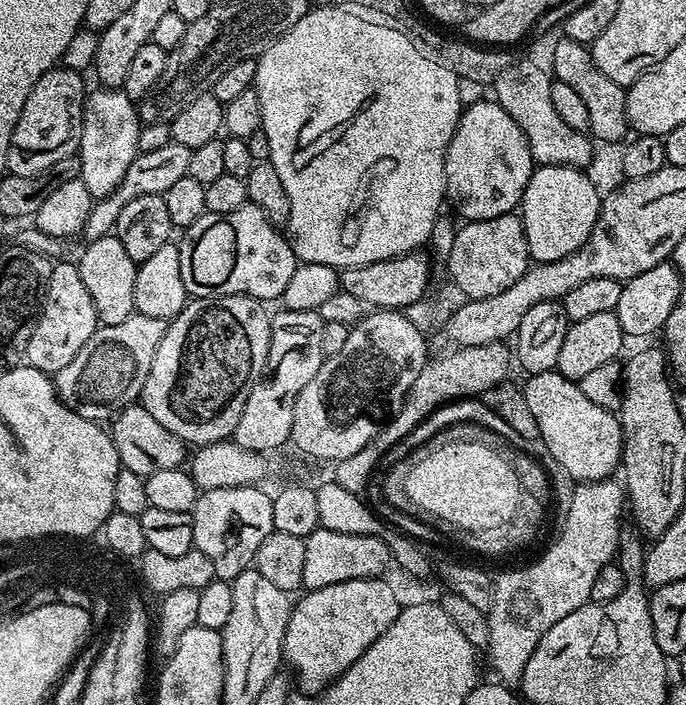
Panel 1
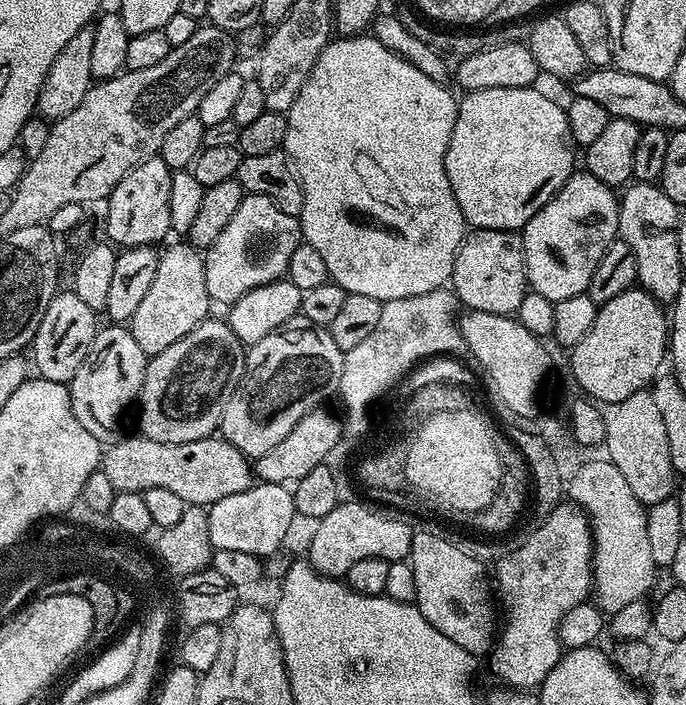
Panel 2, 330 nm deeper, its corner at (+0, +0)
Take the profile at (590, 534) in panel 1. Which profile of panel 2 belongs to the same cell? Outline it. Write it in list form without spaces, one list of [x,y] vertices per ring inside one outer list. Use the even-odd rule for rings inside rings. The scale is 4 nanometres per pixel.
[[[611,461],[584,464],[567,481],[566,492],[569,499],[588,514],[592,524],[593,587],[594,600],[598,608],[611,616],[626,604],[647,597],[647,593],[656,580],[656,572],[658,572],[658,565],[652,557],[648,537],[647,507],[632,493],[631,487],[619,468]]]

